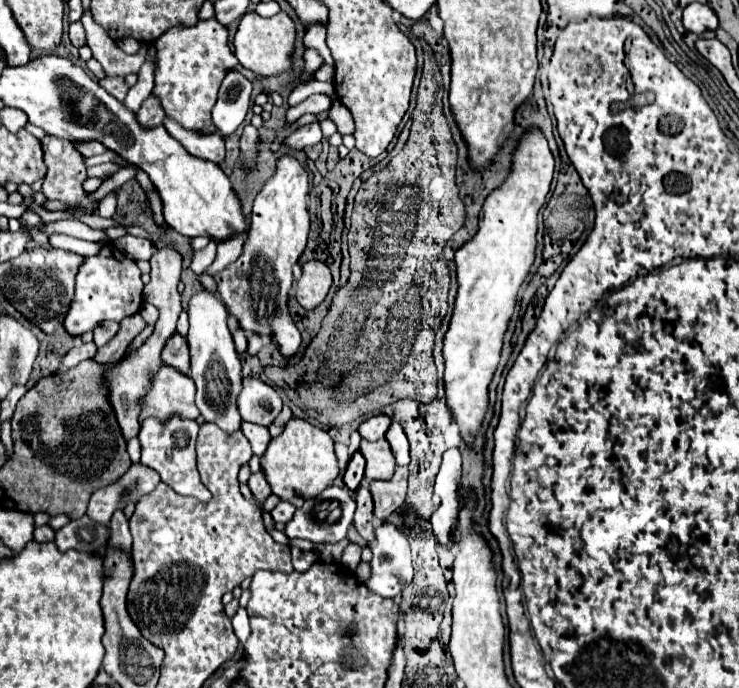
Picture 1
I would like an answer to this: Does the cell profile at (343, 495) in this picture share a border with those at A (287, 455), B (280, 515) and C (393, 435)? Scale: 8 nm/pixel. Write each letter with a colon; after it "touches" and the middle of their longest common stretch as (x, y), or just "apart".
A: touches (319, 492)
B: touches (291, 517)
C: apart

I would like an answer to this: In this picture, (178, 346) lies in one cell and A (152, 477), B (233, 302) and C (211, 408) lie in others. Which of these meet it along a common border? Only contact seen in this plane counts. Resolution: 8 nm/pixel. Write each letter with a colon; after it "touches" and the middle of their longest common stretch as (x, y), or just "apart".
A: apart
B: apart
C: touches (189, 355)

